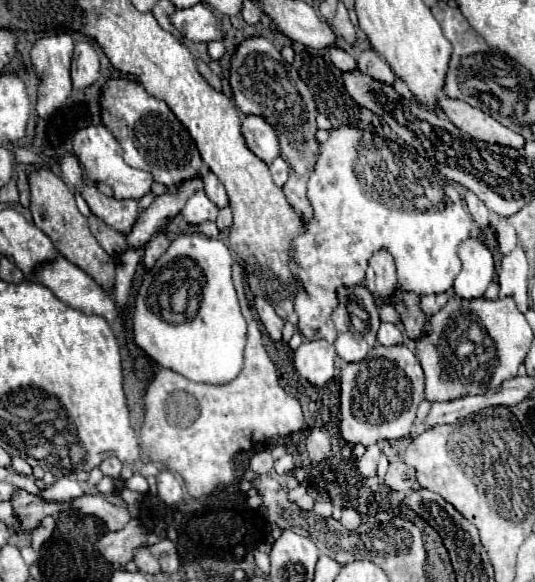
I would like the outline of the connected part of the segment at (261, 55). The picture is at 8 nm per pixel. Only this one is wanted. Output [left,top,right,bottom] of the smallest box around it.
[229,37,319,221]

